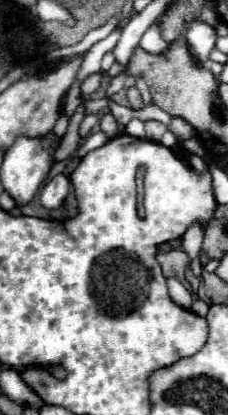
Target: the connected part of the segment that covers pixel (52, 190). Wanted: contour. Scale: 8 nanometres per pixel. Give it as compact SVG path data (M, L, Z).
M65 175L53 177L53 179L43 187L43 191L41 191L41 195L39 195L41 205L43 205L45 209L57 209L57 207L61 207L63 201L65 201L65 197L67 197L67 193L69 193L69 187L71 187L69 177L65 177Z

